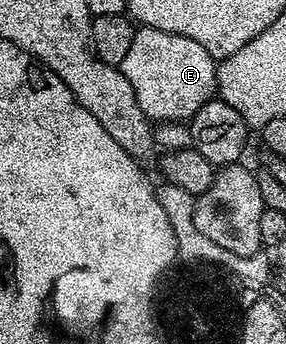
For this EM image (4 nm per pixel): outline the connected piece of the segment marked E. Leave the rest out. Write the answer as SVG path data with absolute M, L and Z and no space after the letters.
M151 26L139 27L133 36L132 45L120 65L122 75L136 93L137 103L146 118L160 124L186 122L188 118L201 111L202 106L211 101L217 93L217 61L196 40L188 36L179 36L172 32L163 32Z

